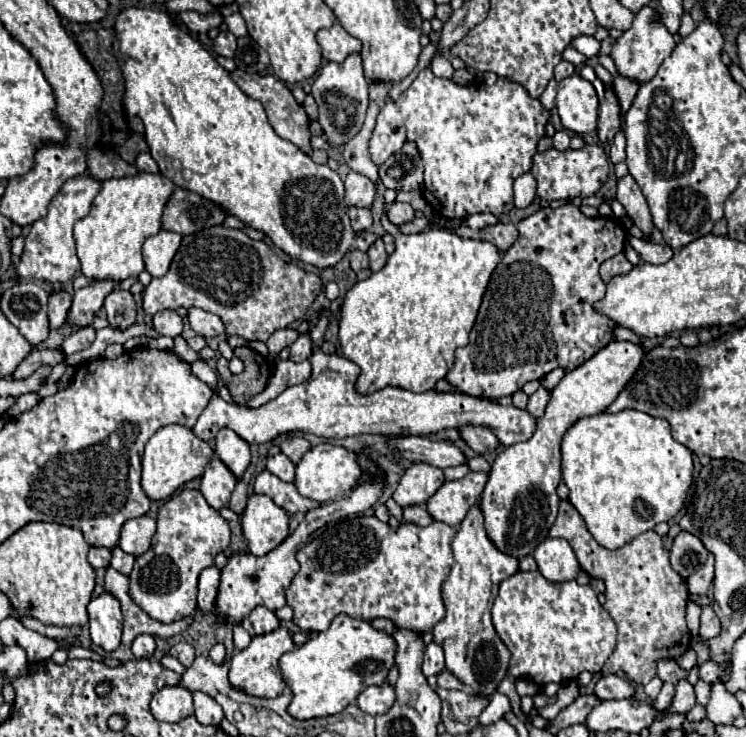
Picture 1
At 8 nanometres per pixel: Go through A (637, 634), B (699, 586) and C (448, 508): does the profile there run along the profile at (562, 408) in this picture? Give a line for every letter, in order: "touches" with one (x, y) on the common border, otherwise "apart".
A: touches (555, 518)
B: apart
C: touches (483, 487)

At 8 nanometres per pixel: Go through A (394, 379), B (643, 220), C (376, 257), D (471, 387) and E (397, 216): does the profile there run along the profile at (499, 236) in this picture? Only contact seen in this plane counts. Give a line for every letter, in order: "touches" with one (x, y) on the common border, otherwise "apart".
A: touches (479, 240)
B: apart
C: apart
D: touches (514, 240)
E: apart

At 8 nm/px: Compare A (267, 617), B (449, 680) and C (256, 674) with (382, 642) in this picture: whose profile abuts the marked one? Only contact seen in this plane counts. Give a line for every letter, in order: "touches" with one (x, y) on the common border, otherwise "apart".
A: apart
B: apart
C: touches (279, 665)

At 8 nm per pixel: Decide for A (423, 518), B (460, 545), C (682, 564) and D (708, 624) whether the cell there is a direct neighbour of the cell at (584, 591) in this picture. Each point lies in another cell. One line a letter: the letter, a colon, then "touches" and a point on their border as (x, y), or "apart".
A: apart
B: touches (493, 623)
C: apart
D: apart

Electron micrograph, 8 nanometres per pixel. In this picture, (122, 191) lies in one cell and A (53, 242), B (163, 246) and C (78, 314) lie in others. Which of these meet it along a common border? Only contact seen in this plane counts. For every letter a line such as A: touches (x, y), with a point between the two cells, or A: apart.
A: touches (79, 220)
B: touches (142, 246)
C: touches (105, 278)

